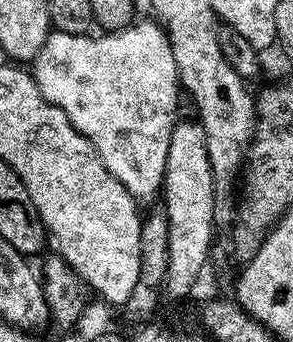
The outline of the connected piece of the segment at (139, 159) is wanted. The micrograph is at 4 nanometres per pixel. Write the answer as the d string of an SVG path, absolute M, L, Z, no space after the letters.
M153 19L142 20L130 24L127 28L121 28L119 32L106 32L105 34L87 34L77 36L76 34L64 34L63 32L51 31L50 37L47 38L46 44L32 61L32 75L36 86L40 90L42 97L52 106L66 112L67 118L76 126L76 130L82 136L86 136L94 144L94 149L100 154L104 166L116 179L132 194L132 198L137 200L139 205L150 206L154 199L159 199L163 191L163 180L165 178L165 160L168 158L169 138L173 132L176 123L174 111L178 108L178 92L180 96L180 81L178 71L176 70L176 58L172 58L172 46L170 39L166 37L166 29Z

